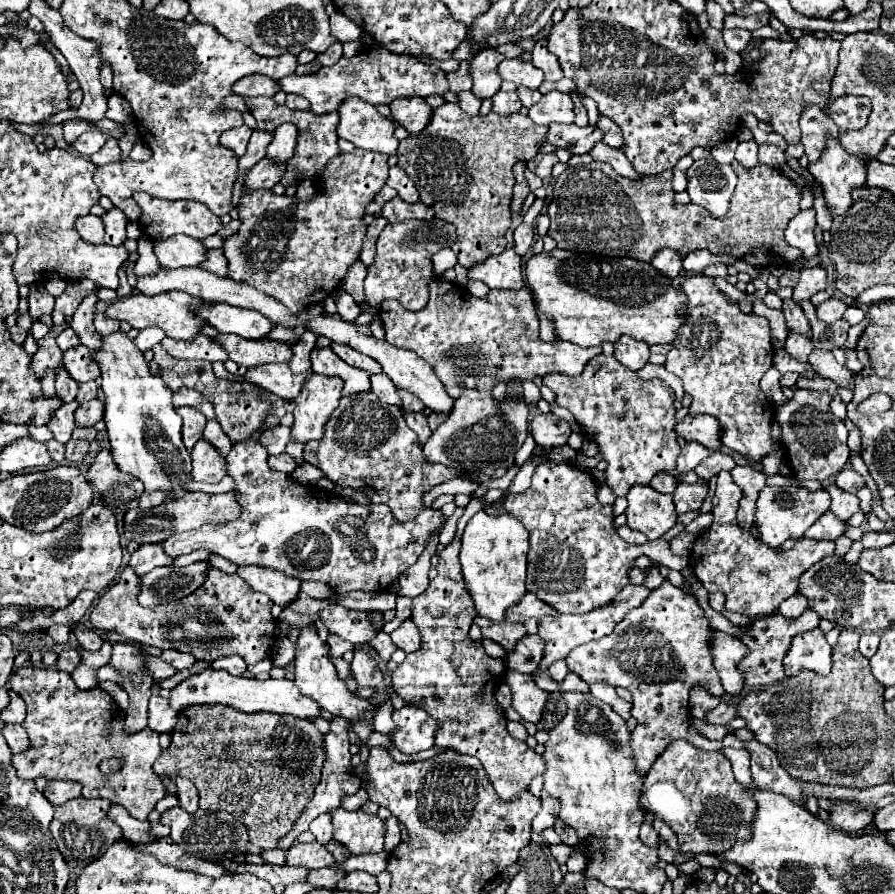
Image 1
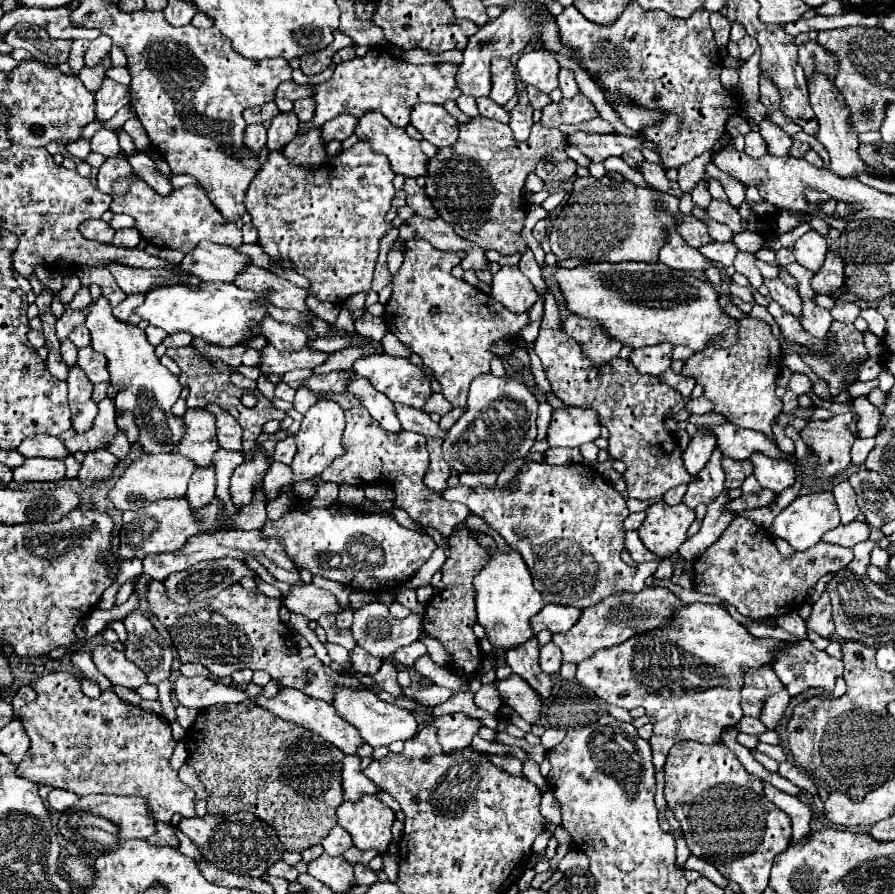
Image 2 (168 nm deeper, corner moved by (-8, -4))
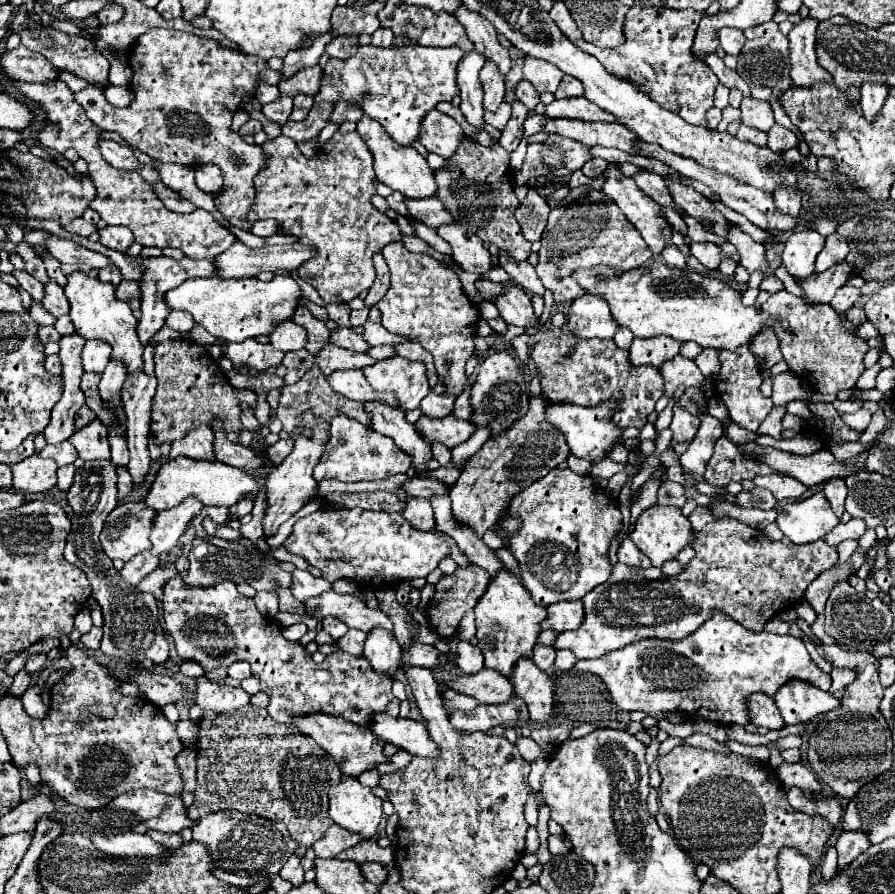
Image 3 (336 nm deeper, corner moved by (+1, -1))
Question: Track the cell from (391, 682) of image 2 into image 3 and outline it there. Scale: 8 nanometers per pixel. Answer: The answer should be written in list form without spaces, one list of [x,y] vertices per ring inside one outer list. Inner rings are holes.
[[[176,575],[164,585],[162,609],[166,629],[184,661],[198,661],[204,671],[228,669],[236,661],[248,661],[252,675],[270,697],[268,713],[278,723],[292,723],[292,715],[308,711],[324,711],[364,727],[376,711],[384,711],[392,717],[398,715],[400,699],[394,697],[392,679],[388,675],[376,673],[368,659],[350,657],[344,655],[344,651],[336,651],[316,665],[304,647],[298,641],[284,639],[276,621],[260,615],[254,601],[240,595],[234,583],[188,589],[182,577]]]

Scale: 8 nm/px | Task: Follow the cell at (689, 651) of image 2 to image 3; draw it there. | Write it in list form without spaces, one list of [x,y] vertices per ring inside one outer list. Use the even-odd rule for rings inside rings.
[[[714,611],[708,621],[704,621],[694,633],[684,639],[646,639],[644,643],[630,643],[618,651],[602,655],[598,659],[578,661],[574,665],[578,671],[592,673],[602,679],[606,685],[612,703],[622,711],[644,711],[654,719],[662,721],[668,713],[682,713],[690,719],[706,719],[718,725],[746,725],[750,719],[744,711],[744,699],[752,691],[764,691],[774,695],[778,687],[790,679],[802,679],[816,683],[824,691],[832,685],[830,675],[826,675],[808,655],[802,639],[792,635],[774,635],[768,631],[754,633],[744,629],[738,621],[730,619],[730,615],[722,611]]]

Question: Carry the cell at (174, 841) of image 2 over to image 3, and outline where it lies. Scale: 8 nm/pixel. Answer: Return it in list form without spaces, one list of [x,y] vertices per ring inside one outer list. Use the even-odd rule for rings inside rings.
[[[148,831],[148,835],[154,839],[154,841],[158,841],[160,845],[164,845],[164,847],[168,847],[170,851],[176,851],[178,847],[182,847],[182,837],[180,835],[176,835],[176,833],[172,833],[172,835],[164,835],[164,833],[156,833],[156,831]]]

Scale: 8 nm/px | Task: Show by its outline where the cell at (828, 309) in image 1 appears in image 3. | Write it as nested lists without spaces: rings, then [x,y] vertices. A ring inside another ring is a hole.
[[[840,287],[840,291],[836,291],[834,299],[830,301],[830,307],[838,313],[846,313],[854,303],[856,299],[860,297],[860,289],[856,287]]]

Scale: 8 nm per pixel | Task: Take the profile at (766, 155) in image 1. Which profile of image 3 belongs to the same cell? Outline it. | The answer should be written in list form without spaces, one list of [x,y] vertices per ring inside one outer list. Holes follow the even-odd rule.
[[[744,97],[742,105],[742,123],[754,129],[760,129],[764,133],[768,133],[774,127],[774,115],[772,115],[772,107],[768,101],[758,101],[754,97]]]

